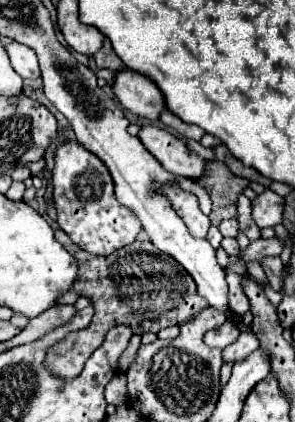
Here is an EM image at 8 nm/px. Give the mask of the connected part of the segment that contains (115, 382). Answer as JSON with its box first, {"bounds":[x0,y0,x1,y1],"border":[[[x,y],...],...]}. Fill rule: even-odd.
{"bounds":[105,375,127,403],"border":[[[115,375],[107,389],[105,389],[105,399],[107,403],[125,403],[127,401],[127,377],[125,375]]]}

